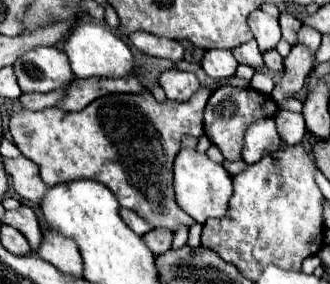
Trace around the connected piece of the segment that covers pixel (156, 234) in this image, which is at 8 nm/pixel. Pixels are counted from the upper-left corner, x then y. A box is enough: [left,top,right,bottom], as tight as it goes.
[142,228,174,256]

